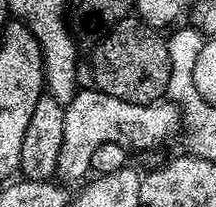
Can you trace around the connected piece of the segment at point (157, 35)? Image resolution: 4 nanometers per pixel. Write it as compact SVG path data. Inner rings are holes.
M127 18L121 24L114 25L105 33L106 36L98 44L94 56L90 60L92 70L95 72L94 87L99 92L108 94L112 98L120 98L124 102L133 104L156 104L165 97L169 78L169 46L167 37L159 29L138 18Z

